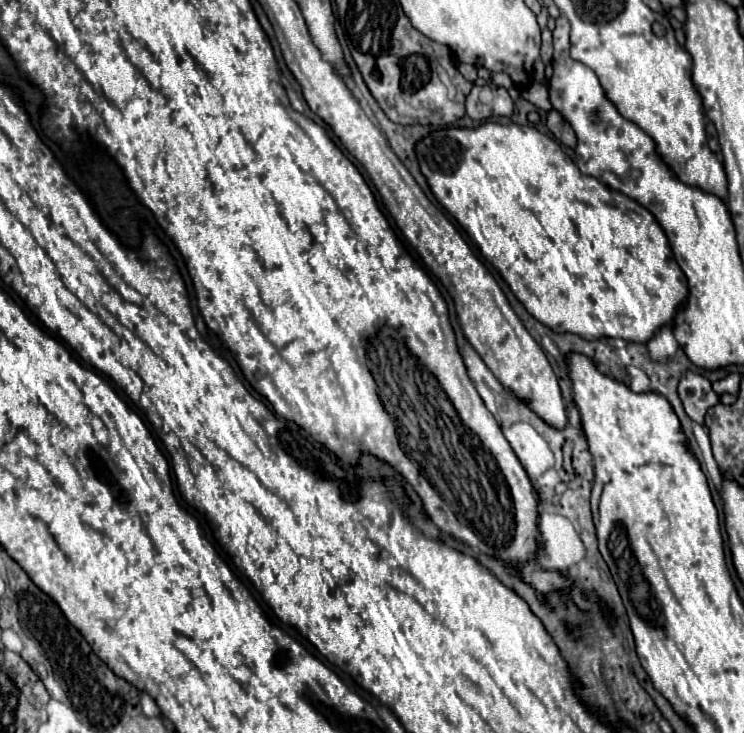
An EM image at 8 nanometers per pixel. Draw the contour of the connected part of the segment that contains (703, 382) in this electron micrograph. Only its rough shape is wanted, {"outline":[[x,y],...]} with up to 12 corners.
{"outline":[[683,374],[679,396],[687,416],[703,424],[705,412],[719,404],[711,382]]}

